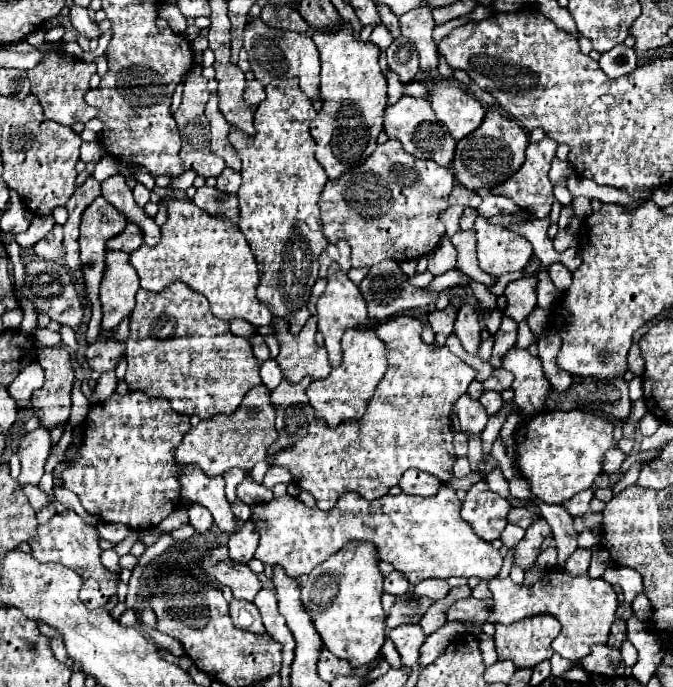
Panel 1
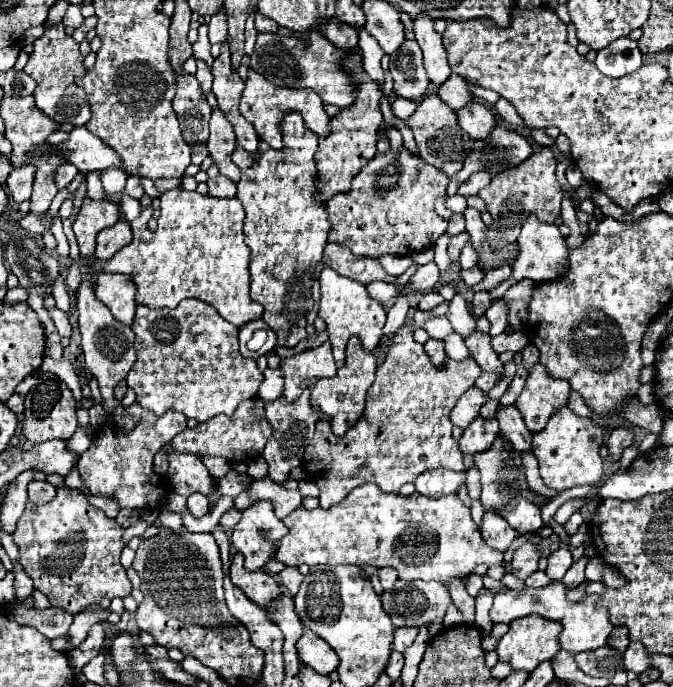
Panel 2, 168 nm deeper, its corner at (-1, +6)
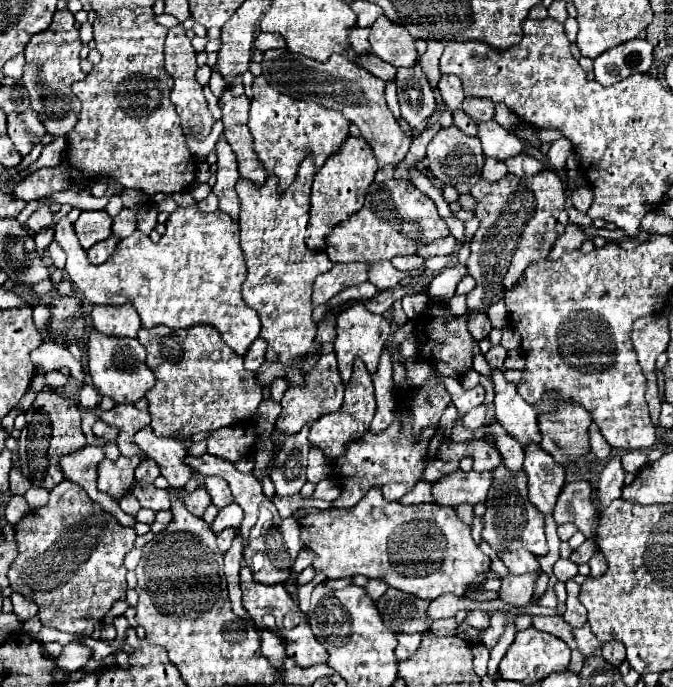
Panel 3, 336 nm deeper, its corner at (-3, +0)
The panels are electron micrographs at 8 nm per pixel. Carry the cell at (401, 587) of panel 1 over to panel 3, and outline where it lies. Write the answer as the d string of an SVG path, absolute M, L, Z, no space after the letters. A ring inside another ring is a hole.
M369 580L369 584L367 584L367 594L373 598L373 600L377 600L377 598L381 598L383 594L385 594L385 590L387 590L389 586L385 586L385 582L381 582L381 580Z

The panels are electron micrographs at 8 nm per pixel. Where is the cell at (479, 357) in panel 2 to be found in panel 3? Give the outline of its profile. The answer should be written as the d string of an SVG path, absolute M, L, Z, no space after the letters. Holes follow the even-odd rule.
M491 368L491 380L495 386L495 416L501 426L523 446L529 442L541 442L537 428L537 412L517 394L517 384L507 382L503 370Z

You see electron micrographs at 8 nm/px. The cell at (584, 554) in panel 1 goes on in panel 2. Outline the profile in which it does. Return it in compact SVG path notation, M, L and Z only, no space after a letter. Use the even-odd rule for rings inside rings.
M581 558L581 560L577 560L577 562L573 562L573 566L567 570L567 574L563 576L563 584L567 586L567 588L577 588L579 584L583 584L585 582L585 564L587 564L587 560L589 558Z

